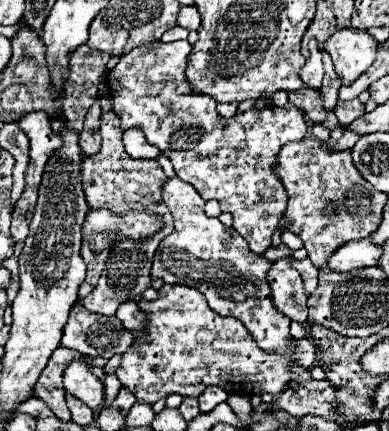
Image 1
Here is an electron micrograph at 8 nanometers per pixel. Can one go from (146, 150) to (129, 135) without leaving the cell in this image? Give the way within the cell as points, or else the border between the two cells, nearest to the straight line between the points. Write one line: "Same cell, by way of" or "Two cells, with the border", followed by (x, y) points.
Same cell, by way of (143, 150)

